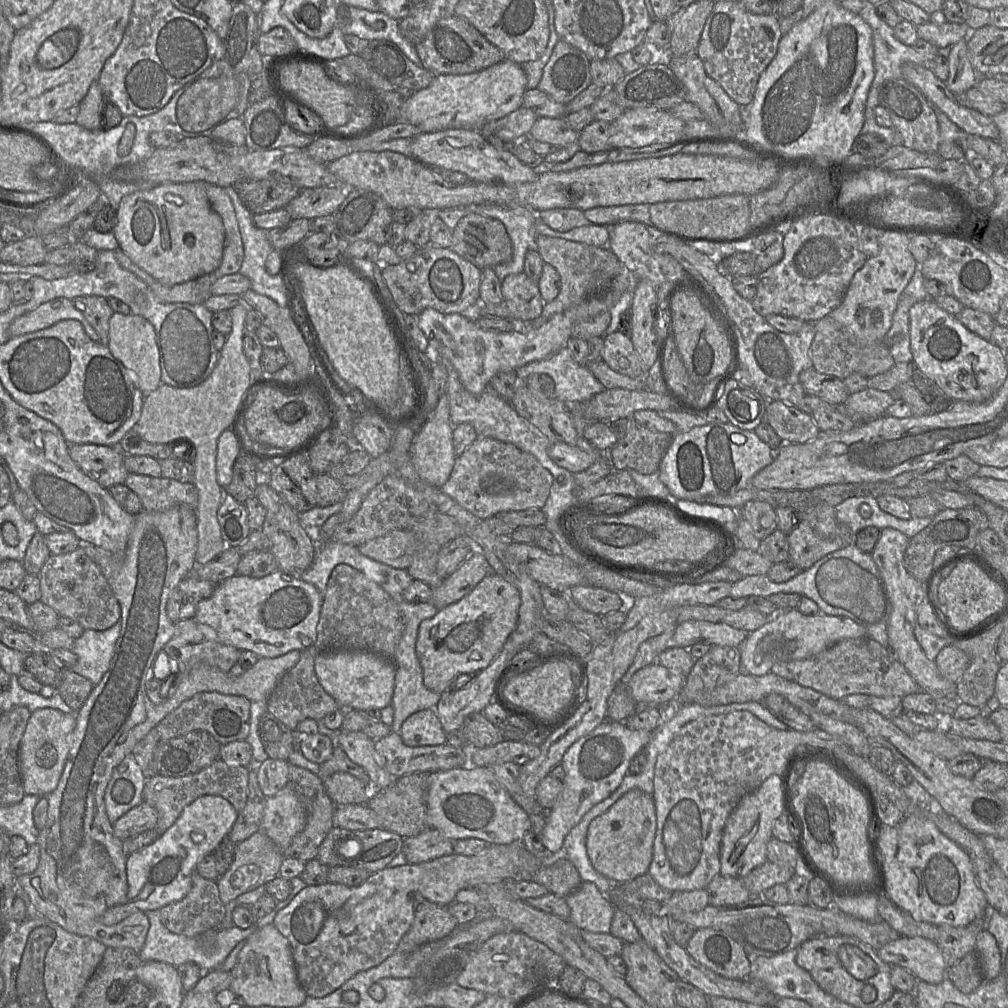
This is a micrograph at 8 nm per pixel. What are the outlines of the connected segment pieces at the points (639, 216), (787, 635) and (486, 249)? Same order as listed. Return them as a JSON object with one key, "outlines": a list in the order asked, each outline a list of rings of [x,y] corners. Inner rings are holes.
{"outlines":[[[[626,204],[599,206],[584,211],[585,217],[592,223],[612,226],[620,222],[640,222],[654,227],[650,217],[651,204]]],[[[798,609],[779,611],[764,626],[749,633],[740,646],[741,670],[754,676],[765,675],[776,663],[807,659],[842,640],[865,636],[868,636],[865,627],[845,616],[831,616],[821,612],[804,615]]],[[[474,212],[456,225],[451,249],[481,270],[507,263],[513,256],[512,242],[503,222]]]]}

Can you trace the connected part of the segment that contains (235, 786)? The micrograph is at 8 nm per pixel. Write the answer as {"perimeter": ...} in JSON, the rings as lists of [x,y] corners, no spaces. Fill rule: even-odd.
{"perimeter":[[[218,759],[192,775],[182,777],[156,775],[147,779],[143,790],[143,801],[157,810],[158,822],[155,830],[159,835],[162,835],[176,822],[187,805],[204,795],[221,796],[233,805],[237,813],[240,813],[247,802],[248,781],[248,766],[228,764]]]}

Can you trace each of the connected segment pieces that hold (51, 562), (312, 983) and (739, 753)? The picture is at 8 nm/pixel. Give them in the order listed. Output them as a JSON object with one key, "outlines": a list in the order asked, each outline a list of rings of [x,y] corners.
{"outlines":[[[[83,547],[65,554],[50,555],[39,573],[40,600],[53,608],[60,616],[78,622],[84,630],[106,630],[121,619],[121,608],[111,586],[103,575],[100,567],[86,554]]],[[[522,843],[489,844],[483,851],[465,856],[456,853],[419,864],[386,867],[372,873],[364,883],[356,887],[326,882],[306,886],[288,906],[275,916],[273,925],[285,936],[292,949],[297,979],[307,996],[325,997],[338,989],[360,971],[376,967],[396,952],[402,937],[411,928],[416,909],[425,902],[450,905],[459,890],[475,888],[482,883],[507,881],[533,881],[533,875],[542,867],[555,863],[561,853],[544,850],[531,853]]],[[[744,710],[706,716],[686,724],[656,761],[652,797],[656,808],[657,829],[648,873],[659,886],[671,893],[706,889],[712,879],[720,874],[724,826],[740,799],[771,775],[783,778],[800,750],[810,747],[824,751],[841,744],[844,743],[838,737],[817,727],[807,732],[779,730]]]]}

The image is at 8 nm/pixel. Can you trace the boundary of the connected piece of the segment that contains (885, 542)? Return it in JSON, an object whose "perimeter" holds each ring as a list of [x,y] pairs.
{"perimeter":[[[884,528],[871,553],[886,586],[891,603],[891,614],[887,625],[889,648],[895,657],[905,666],[921,690],[933,695],[956,696],[956,683],[943,677],[935,660],[930,660],[916,640],[914,628],[917,623],[917,611],[925,602],[923,583],[908,573],[904,567],[904,553],[910,538],[894,528]]]}

